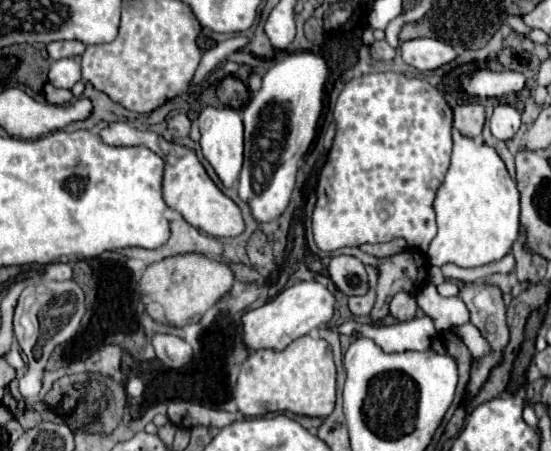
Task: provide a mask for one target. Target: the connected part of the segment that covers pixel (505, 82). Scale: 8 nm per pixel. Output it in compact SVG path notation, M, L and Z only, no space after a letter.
M476 71L472 79L462 77L462 87L478 97L500 97L508 93L518 93L526 85L526 77L516 71Z

